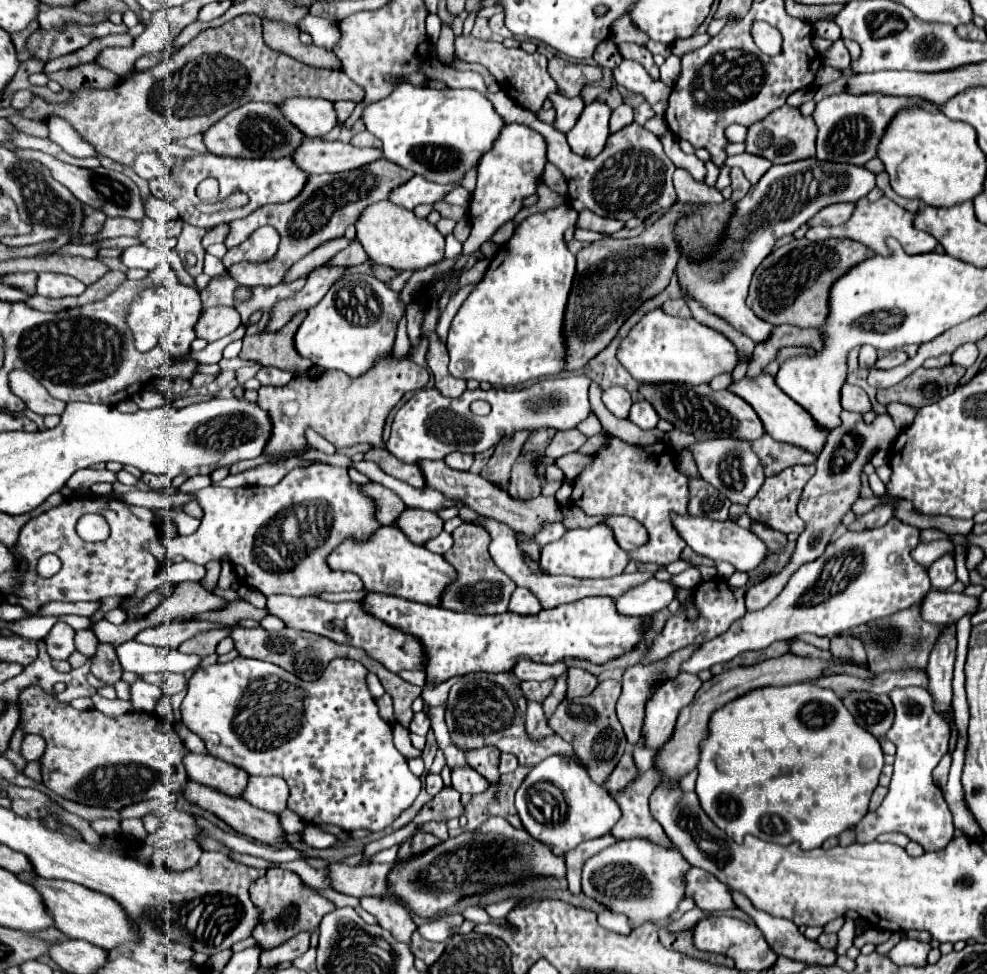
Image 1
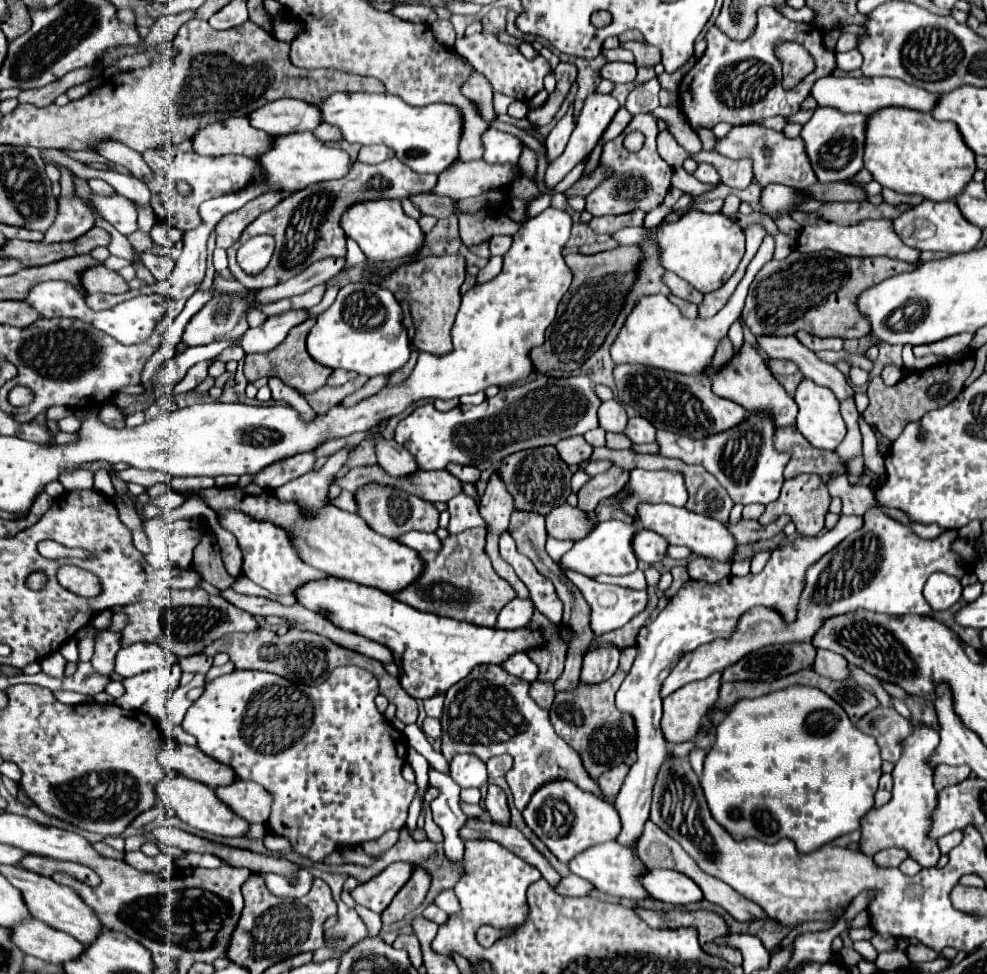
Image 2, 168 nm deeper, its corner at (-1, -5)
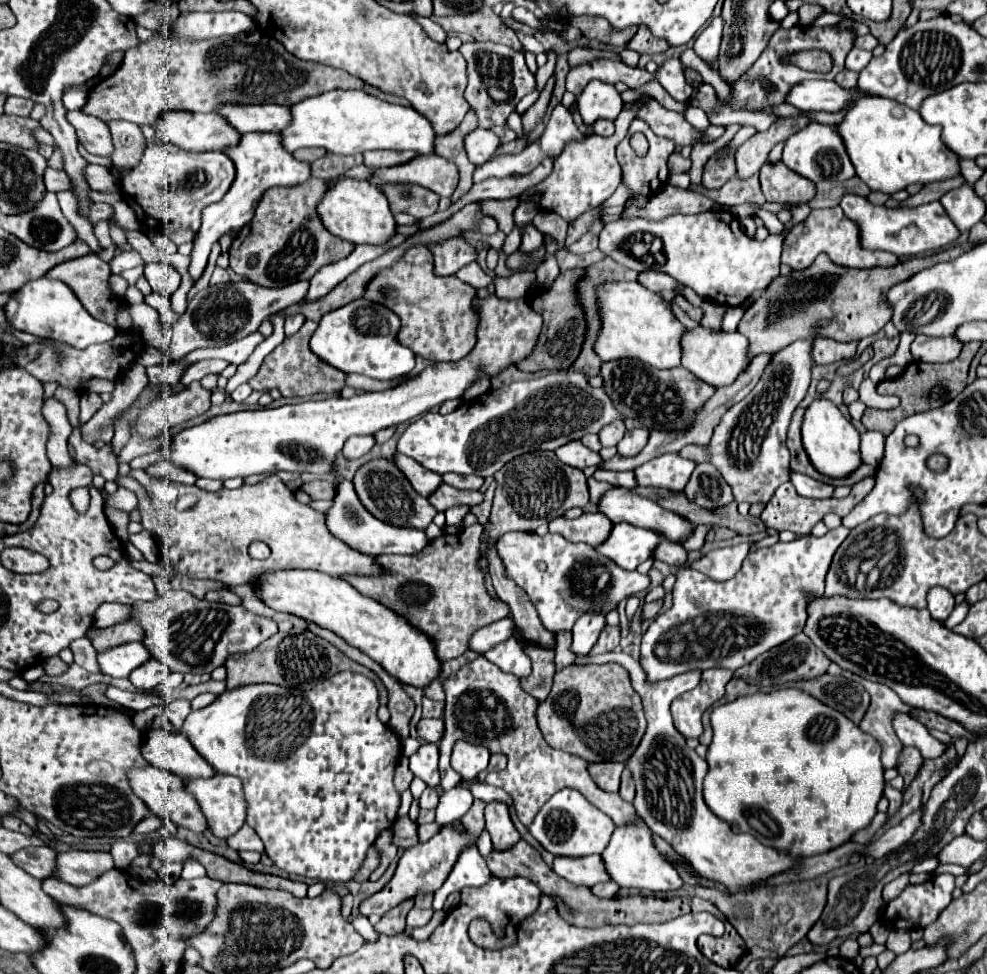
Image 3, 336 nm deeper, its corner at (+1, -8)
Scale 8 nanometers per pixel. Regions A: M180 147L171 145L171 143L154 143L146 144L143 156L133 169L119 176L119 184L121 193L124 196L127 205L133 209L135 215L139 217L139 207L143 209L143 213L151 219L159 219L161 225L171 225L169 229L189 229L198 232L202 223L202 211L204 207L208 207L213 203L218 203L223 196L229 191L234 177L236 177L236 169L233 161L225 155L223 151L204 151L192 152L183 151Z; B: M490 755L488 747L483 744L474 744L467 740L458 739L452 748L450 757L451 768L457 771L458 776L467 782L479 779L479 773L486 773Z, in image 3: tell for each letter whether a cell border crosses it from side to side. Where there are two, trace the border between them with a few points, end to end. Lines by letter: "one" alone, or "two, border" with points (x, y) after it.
A: one
B: one

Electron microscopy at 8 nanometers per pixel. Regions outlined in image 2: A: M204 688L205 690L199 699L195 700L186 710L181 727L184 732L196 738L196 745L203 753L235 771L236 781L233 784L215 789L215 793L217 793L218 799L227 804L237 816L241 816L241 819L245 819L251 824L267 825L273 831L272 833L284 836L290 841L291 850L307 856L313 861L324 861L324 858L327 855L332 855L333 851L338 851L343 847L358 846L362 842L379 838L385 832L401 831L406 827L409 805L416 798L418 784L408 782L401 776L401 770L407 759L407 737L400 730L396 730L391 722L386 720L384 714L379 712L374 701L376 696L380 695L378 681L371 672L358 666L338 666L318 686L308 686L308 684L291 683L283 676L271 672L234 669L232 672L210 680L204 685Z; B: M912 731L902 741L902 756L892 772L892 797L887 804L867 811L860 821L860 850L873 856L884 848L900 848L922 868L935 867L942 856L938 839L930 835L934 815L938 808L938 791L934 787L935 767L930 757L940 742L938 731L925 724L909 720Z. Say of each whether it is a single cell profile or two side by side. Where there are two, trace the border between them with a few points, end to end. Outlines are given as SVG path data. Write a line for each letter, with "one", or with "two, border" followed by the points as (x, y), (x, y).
A: two, border (236, 779), (256, 781), (272, 796), (271, 809), (266, 820), (267, 824)
B: one

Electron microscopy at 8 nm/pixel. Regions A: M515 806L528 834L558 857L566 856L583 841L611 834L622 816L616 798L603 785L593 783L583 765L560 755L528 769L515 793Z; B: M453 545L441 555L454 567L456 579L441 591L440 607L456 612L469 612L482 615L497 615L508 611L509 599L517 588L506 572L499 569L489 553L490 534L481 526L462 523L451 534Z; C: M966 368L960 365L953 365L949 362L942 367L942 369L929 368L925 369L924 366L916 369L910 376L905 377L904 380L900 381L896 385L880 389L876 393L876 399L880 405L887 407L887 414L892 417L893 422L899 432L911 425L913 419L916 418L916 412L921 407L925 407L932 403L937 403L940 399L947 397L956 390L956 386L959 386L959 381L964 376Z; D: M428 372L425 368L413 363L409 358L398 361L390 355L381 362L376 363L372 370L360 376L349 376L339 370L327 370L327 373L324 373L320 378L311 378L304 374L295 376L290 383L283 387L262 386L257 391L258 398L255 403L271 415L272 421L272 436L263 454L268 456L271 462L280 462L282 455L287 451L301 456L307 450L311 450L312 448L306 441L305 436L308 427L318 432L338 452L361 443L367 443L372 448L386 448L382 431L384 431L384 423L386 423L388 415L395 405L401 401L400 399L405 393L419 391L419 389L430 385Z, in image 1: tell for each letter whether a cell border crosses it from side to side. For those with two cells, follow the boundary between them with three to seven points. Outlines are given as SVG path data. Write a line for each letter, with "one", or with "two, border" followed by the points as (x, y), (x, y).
A: one
B: one
C: two, border (886, 406), (890, 402), (895, 401), (918, 409)
D: one

